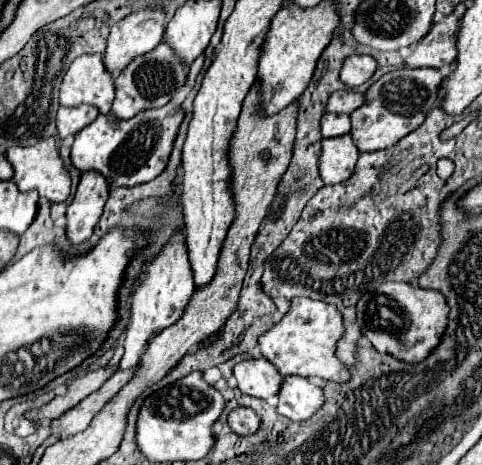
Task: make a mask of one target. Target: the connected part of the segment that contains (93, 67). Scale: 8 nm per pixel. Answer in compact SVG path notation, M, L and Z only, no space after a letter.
M81 55L67 69L61 83L61 105L79 107L93 105L107 115L115 97L111 75L103 67L103 55Z

